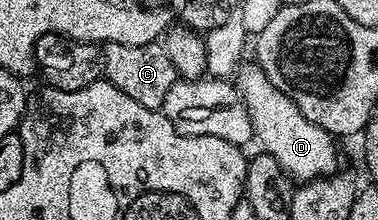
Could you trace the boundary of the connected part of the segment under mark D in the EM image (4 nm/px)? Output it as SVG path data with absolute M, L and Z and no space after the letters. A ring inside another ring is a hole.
M245 65L238 68L239 76L233 79L235 88L243 99L245 109L251 118L251 130L254 138L266 154L272 155L281 165L286 175L292 180L306 181L318 179L321 175L334 175L339 163L339 155L335 152L336 140L325 129L313 125L297 109L297 105L285 93L281 93L265 77L265 73L257 65Z

